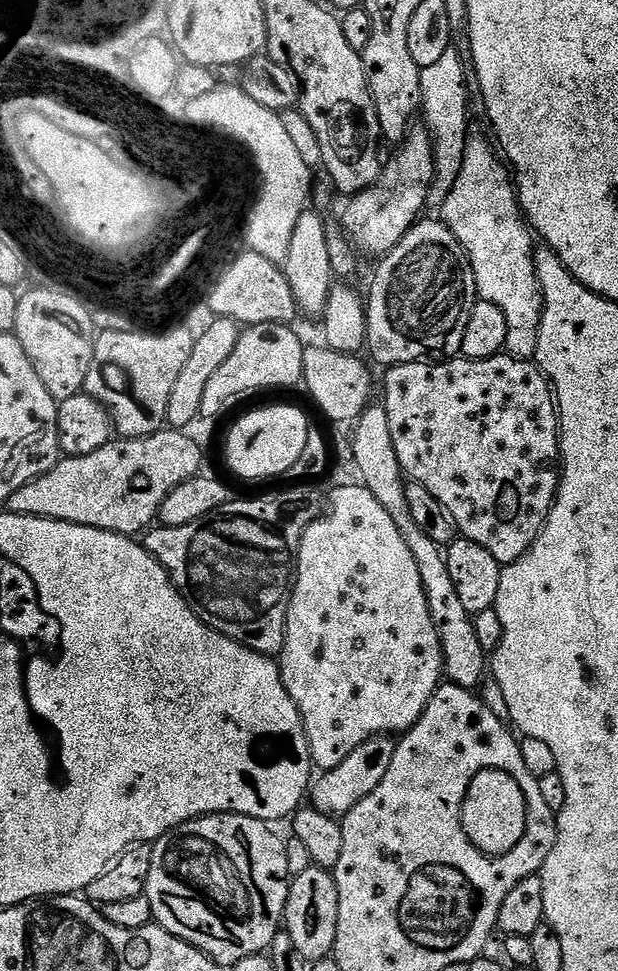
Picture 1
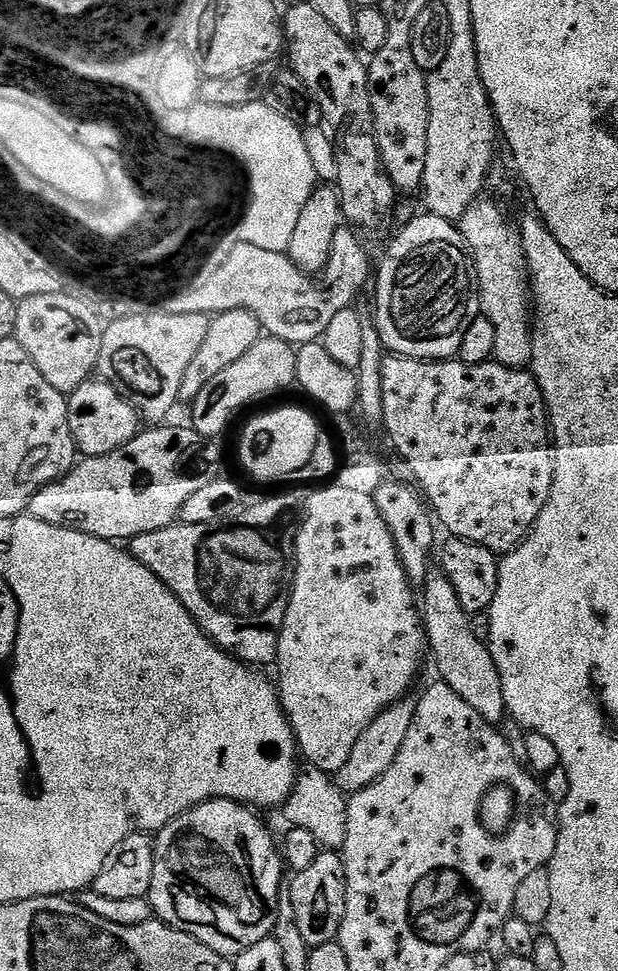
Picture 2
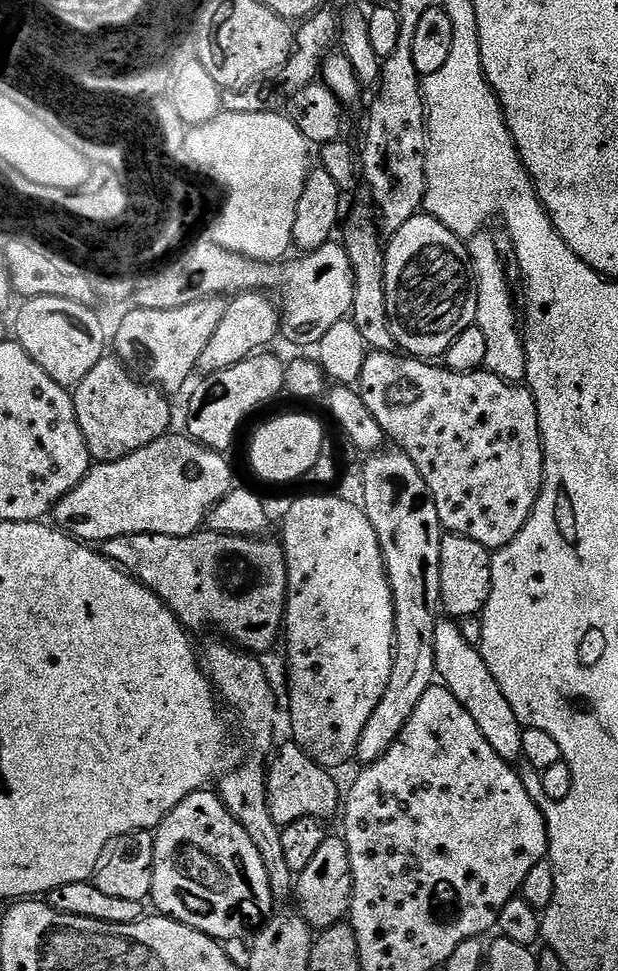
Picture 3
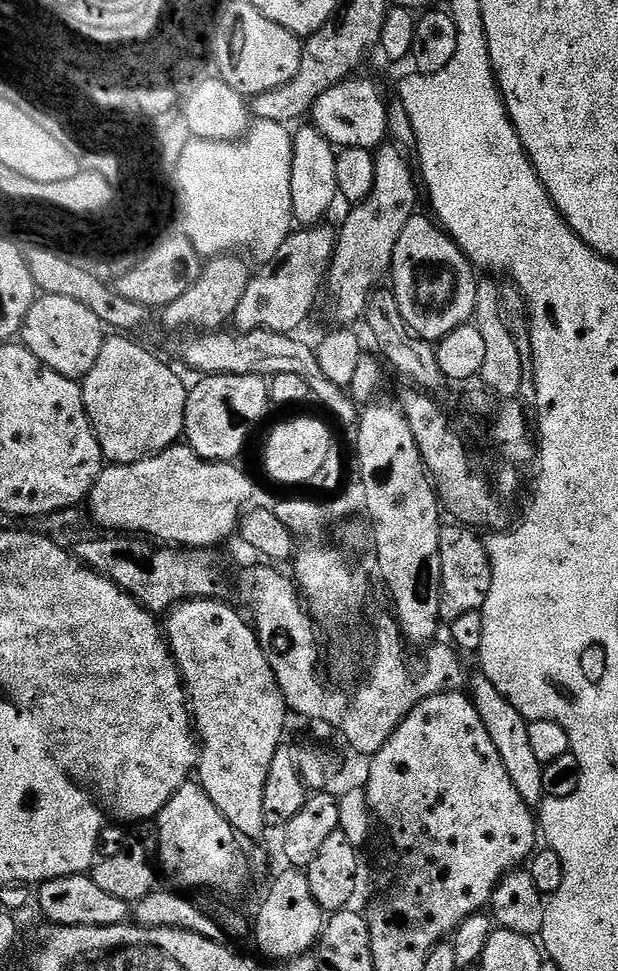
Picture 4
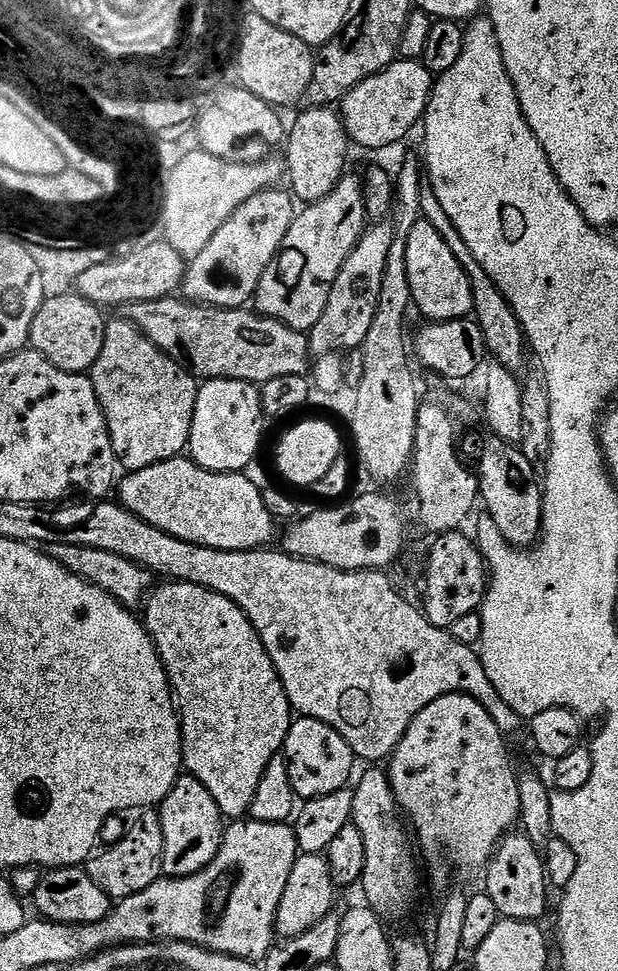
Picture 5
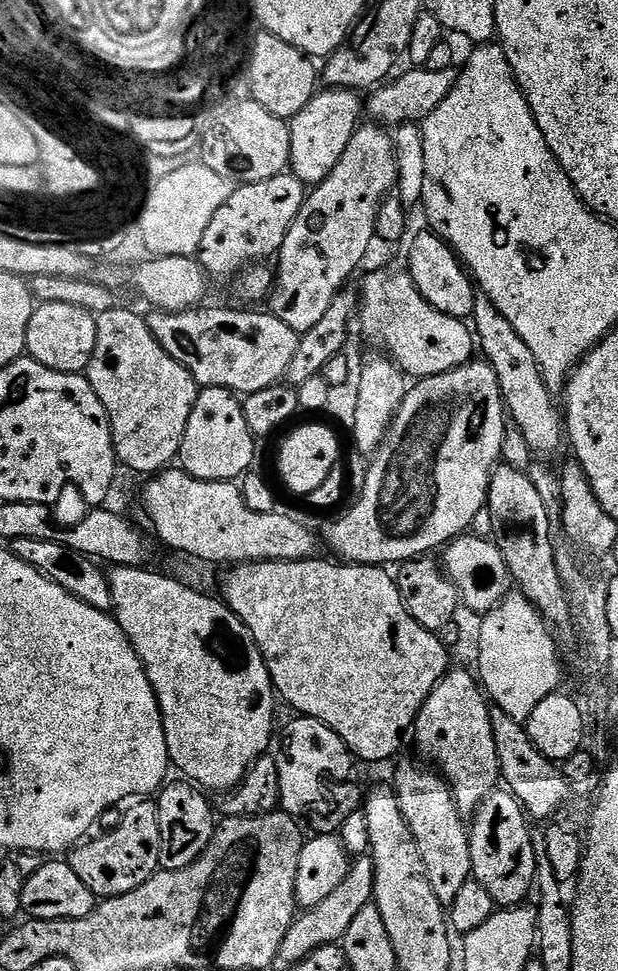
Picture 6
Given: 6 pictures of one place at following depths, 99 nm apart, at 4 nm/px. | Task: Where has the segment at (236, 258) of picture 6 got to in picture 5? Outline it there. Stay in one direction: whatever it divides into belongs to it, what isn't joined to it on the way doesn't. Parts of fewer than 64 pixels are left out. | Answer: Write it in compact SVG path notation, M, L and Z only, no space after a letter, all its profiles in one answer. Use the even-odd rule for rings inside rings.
M265 190L246 198L214 230L198 254L187 261L182 292L197 305L210 308L244 308L255 297L262 274L275 260L288 233L294 200L287 191Z

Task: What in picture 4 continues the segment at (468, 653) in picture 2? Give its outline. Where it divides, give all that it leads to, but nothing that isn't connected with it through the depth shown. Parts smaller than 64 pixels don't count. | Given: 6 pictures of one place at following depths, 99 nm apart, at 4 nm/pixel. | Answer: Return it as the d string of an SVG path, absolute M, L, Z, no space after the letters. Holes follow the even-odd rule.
M483 674L476 676L471 679L470 692L472 688L472 701L475 709L478 710L482 724L486 727L486 732L490 735L490 740L494 743L495 749L498 750L499 757L502 758L502 764L506 768L511 784L518 794L522 795L522 800L526 801L529 807L539 807L545 797L542 790L544 769L543 765L536 759L534 750L530 747L529 723L522 718L513 704Z

